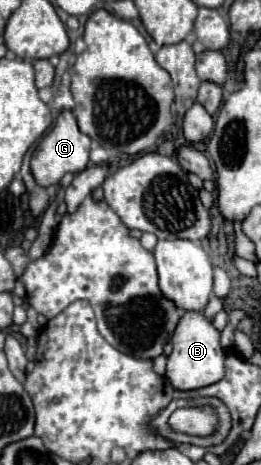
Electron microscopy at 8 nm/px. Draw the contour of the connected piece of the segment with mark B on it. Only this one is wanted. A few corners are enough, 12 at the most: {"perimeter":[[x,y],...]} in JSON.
{"perimeter":[[186,311],[172,335],[166,377],[200,389],[224,375],[212,319]]}

